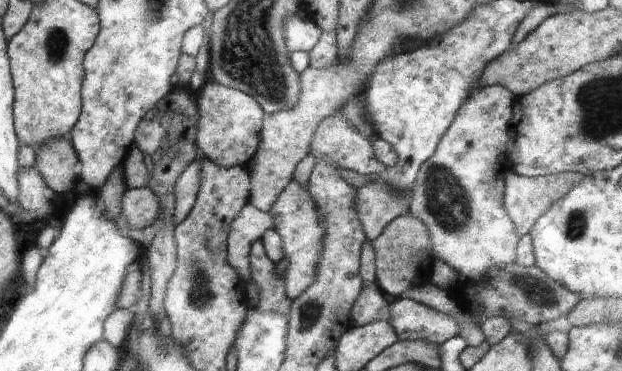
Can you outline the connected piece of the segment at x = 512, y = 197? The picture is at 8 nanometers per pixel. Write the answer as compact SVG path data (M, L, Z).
M513 170L505 171L505 189L504 189L504 208L508 218L514 224L514 230L518 236L522 237L529 234L530 229L542 214L546 214L550 207L560 200L564 200L567 192L570 192L574 186L580 184L586 175L578 172L562 172L555 175L546 175L538 178L520 176Z

